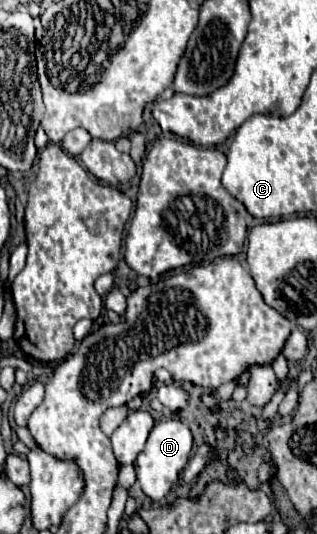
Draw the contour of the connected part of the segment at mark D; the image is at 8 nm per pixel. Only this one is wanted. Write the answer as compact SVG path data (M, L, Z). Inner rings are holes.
M166 419L154 425L146 441L146 447L142 449L142 457L138 455L134 461L136 477L138 477L138 483L142 485L142 491L150 499L160 501L178 481L180 471L186 467L190 459L190 451L192 451L192 433L180 419Z

